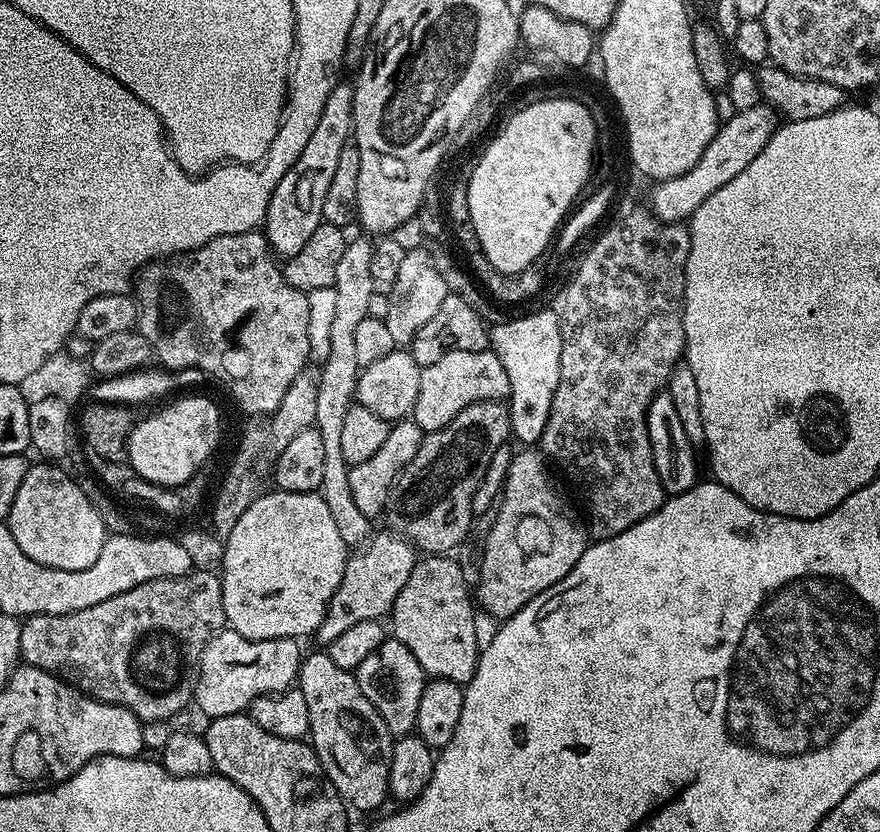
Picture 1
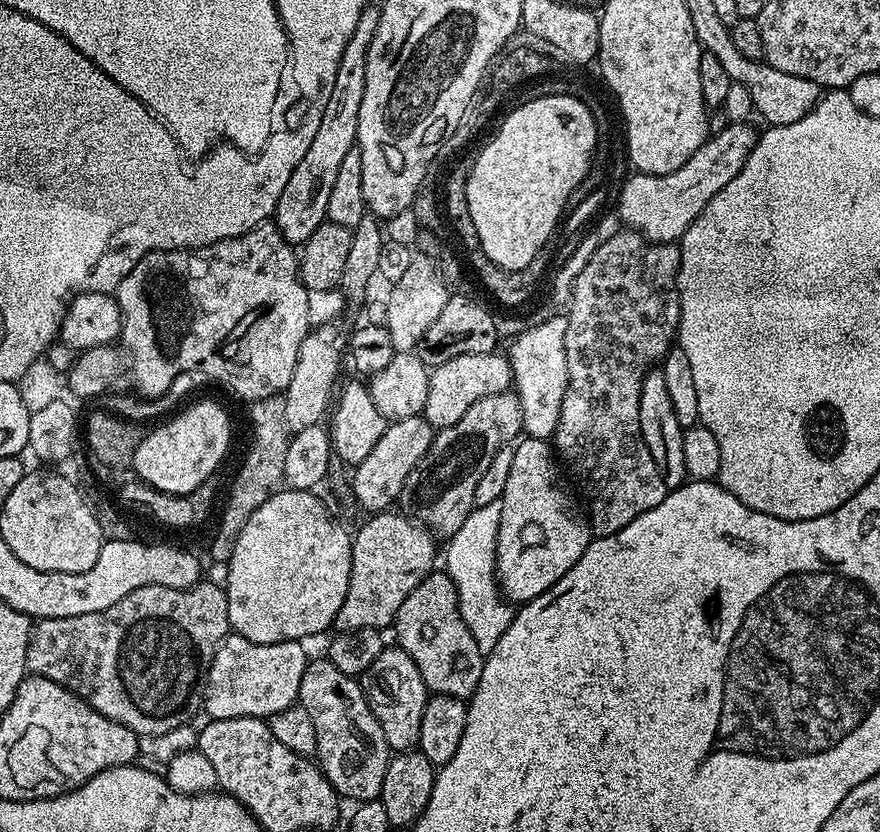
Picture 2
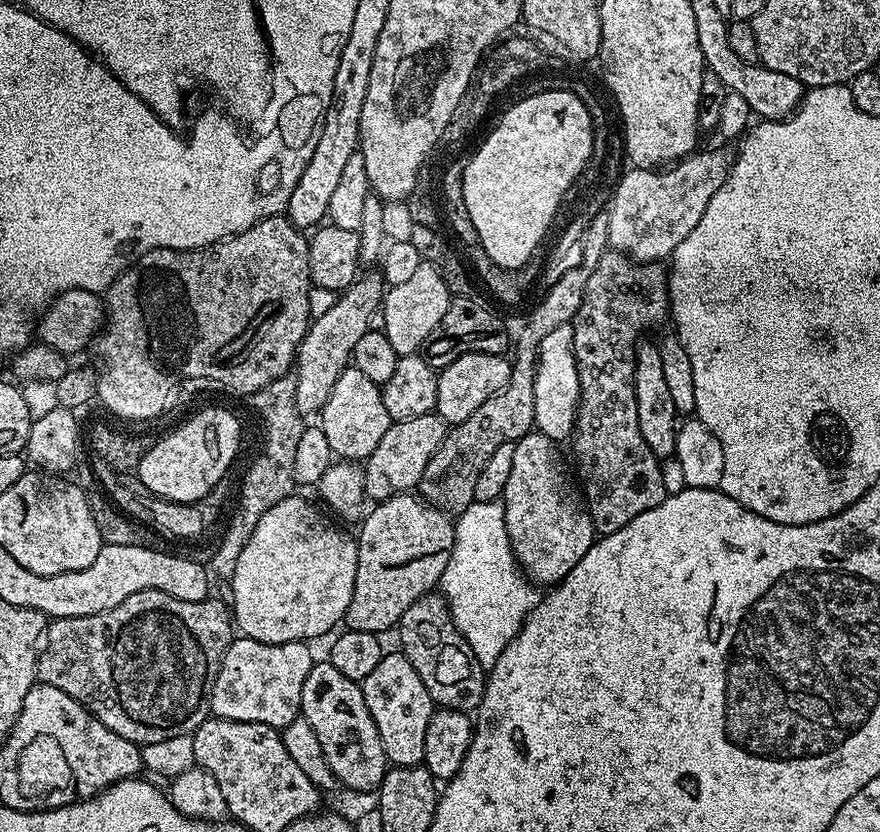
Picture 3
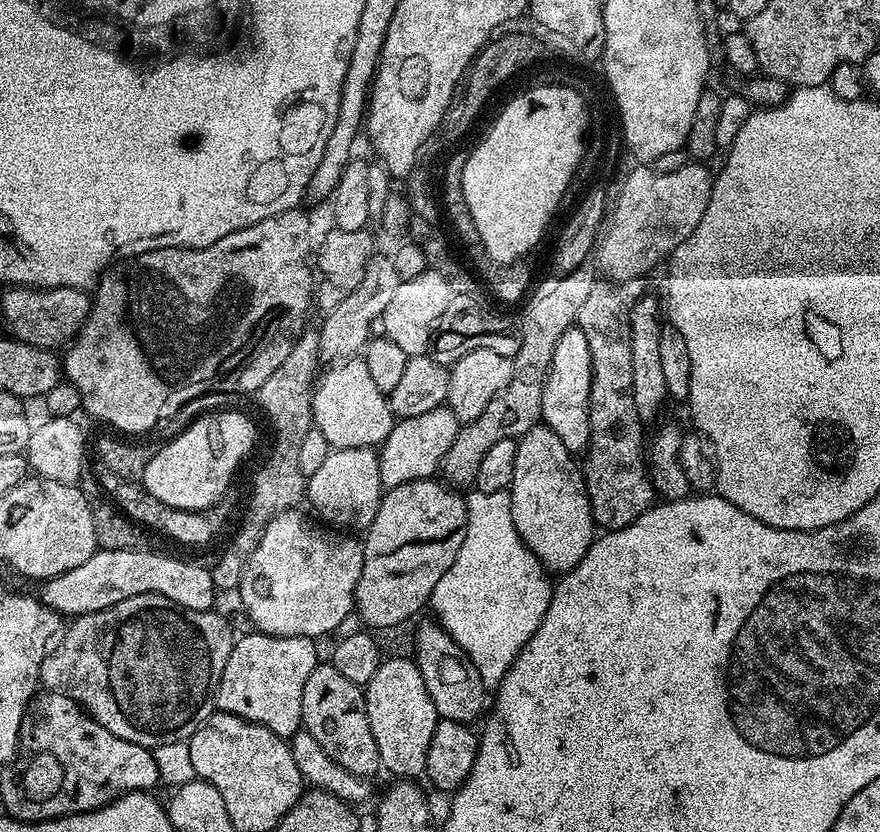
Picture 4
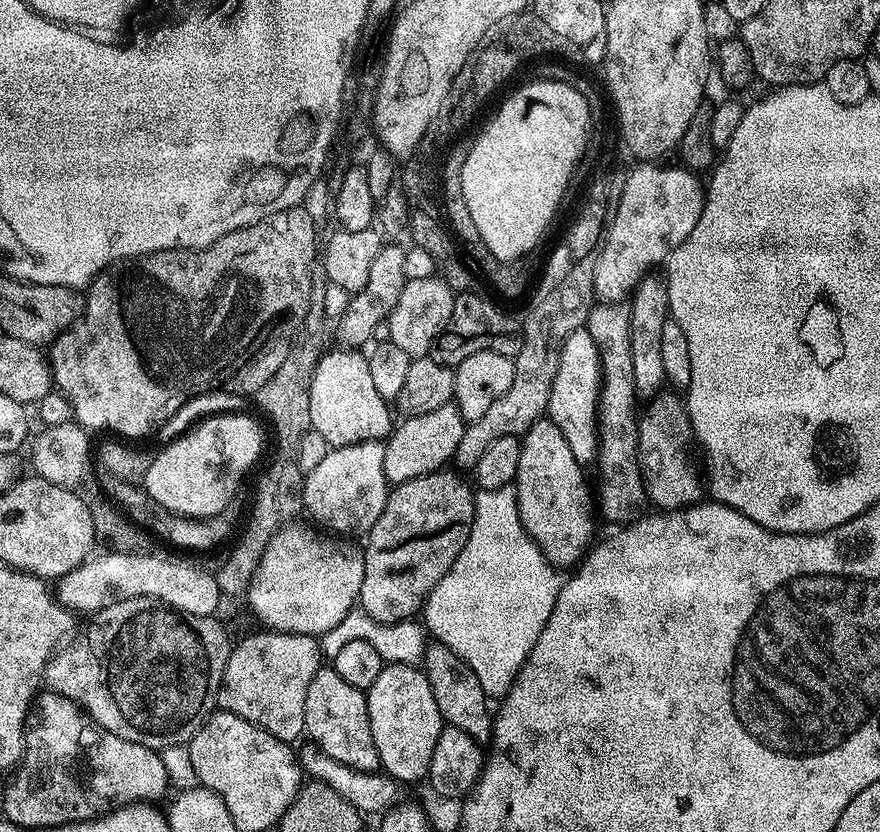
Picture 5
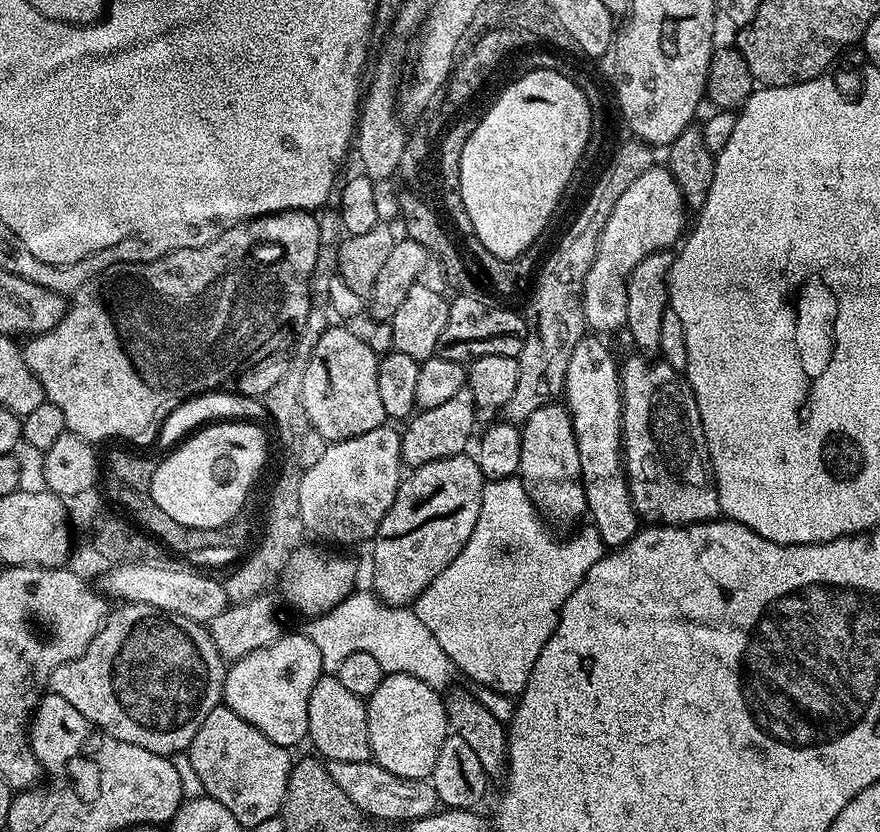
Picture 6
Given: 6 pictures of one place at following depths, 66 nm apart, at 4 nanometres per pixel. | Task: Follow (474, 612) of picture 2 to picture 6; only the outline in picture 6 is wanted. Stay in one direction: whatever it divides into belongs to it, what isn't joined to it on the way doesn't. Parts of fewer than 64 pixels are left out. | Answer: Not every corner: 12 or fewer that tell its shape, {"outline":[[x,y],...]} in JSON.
{"outline":[[511,476],[414,611],[455,667],[519,697],[606,551],[555,540]]}

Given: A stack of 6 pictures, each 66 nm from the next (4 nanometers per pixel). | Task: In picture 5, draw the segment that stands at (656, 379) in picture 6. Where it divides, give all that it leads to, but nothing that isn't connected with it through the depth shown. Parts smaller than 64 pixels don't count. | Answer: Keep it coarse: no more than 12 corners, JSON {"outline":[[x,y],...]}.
{"outline":[[661,390],[636,421],[644,494],[701,503],[687,403]]}

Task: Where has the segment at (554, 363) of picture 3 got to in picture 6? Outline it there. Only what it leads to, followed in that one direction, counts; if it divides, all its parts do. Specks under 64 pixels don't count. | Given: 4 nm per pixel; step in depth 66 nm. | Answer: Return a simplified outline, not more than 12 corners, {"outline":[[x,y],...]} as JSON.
{"outline":[[578,342],[562,393],[605,549],[638,531],[618,360]]}

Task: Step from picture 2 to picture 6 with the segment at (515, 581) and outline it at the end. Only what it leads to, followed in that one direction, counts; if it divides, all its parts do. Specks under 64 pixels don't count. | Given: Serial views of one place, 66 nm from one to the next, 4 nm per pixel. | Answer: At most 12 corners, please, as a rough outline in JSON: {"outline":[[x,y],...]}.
{"outline":[[563,403],[520,428],[518,479],[545,521],[585,519],[578,442]]}

